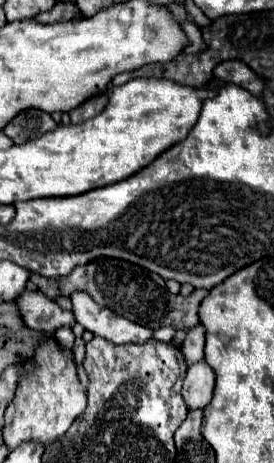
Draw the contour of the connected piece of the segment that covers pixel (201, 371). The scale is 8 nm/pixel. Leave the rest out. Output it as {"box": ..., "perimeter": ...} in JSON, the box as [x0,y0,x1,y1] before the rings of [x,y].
{"box":[182,362,214,410],"perimeter":[[[206,362],[190,366],[184,376],[184,388],[182,388],[182,398],[188,410],[194,408],[204,410],[212,400],[212,390],[214,390],[214,370]]]}

